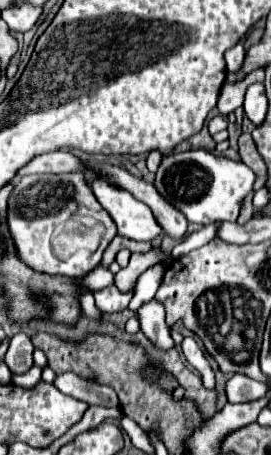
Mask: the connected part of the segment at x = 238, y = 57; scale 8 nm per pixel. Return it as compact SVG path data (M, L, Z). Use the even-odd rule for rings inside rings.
M236 44L234 48L230 48L226 52L226 69L228 72L236 73L242 64L244 64L244 56L246 54L246 49L242 44Z

